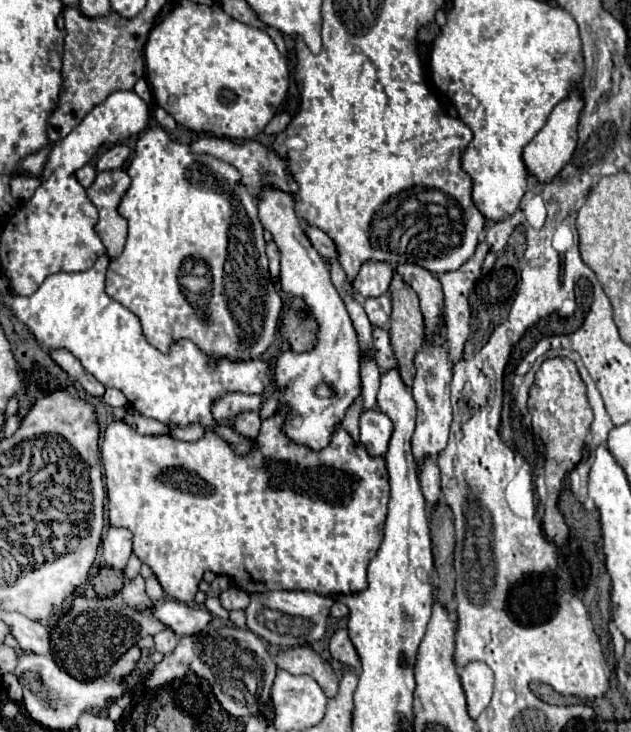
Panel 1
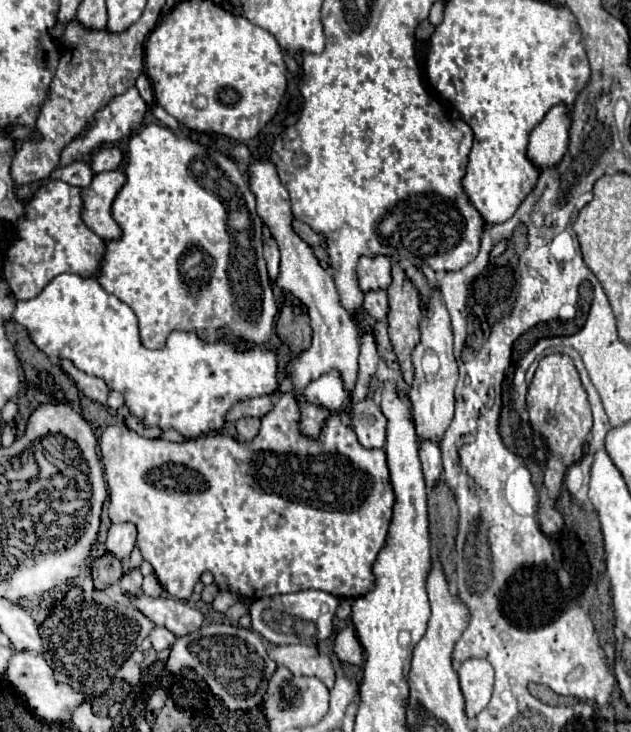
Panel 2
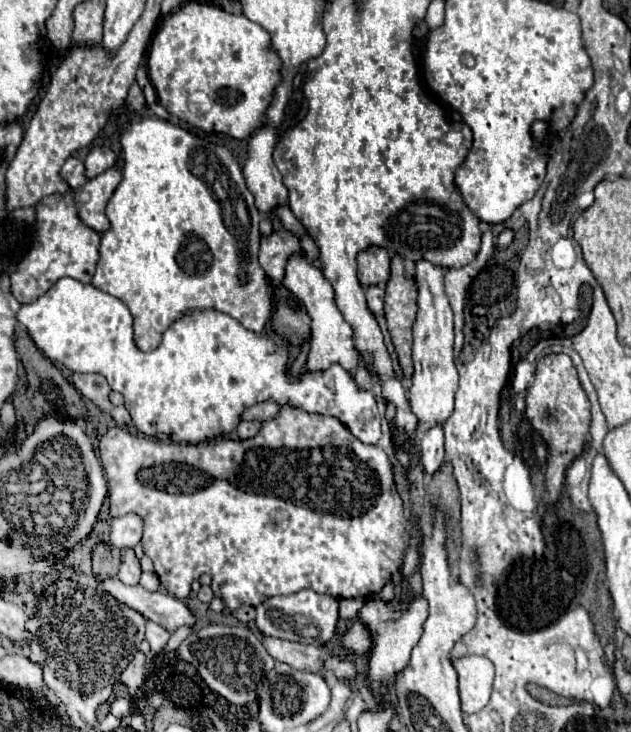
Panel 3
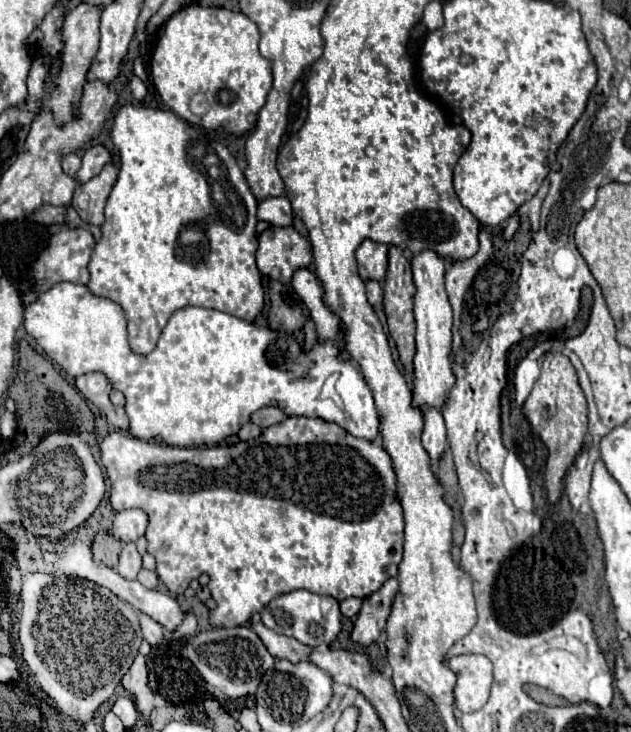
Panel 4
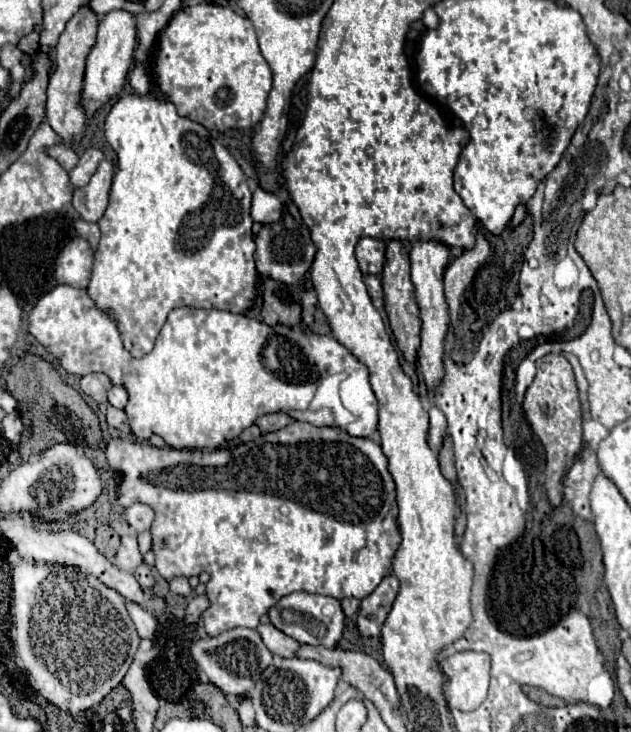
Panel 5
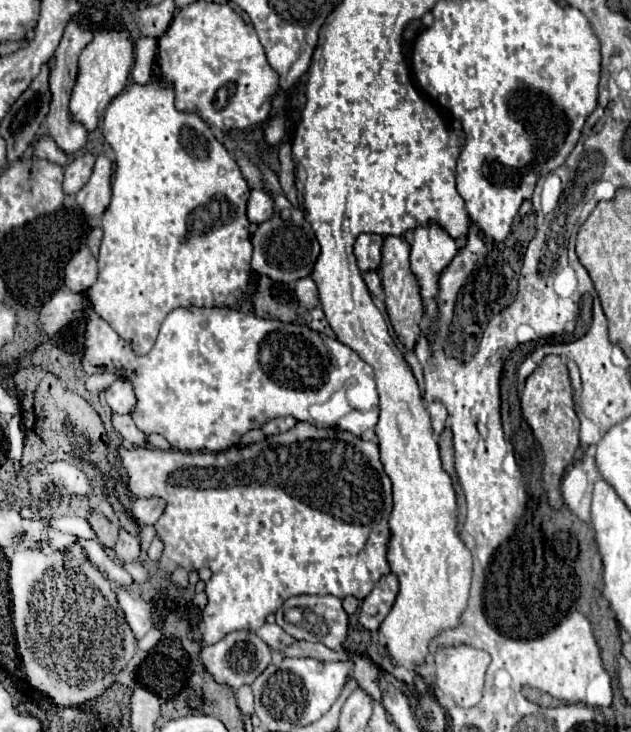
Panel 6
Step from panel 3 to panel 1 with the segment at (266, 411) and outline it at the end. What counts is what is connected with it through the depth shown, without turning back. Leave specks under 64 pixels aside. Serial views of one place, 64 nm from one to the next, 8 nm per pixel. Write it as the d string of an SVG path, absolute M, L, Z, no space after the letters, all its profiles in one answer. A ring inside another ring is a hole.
M226 394L224 398L220 398L214 408L212 414L218 422L226 420L226 418L234 418L242 412L260 412L262 408L262 396L256 394Z

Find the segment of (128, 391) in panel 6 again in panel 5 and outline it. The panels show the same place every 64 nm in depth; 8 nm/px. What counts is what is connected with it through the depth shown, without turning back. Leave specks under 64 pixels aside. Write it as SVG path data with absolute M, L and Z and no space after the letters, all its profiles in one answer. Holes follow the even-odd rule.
M112 386L110 392L108 392L108 402L114 406L114 408L120 408L124 410L126 404L128 404L128 392L124 386Z

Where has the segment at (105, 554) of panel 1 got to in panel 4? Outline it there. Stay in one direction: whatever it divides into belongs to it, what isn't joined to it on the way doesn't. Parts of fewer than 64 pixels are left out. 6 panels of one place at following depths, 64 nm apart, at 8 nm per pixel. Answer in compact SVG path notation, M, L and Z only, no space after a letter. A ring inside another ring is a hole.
M130 508L116 514L112 534L122 542L136 542L148 526L148 514L142 508Z

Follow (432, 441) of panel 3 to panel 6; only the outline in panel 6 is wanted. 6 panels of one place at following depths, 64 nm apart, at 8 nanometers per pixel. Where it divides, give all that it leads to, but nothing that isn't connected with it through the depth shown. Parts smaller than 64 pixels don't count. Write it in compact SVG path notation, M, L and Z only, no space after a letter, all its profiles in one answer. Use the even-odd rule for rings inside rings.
M436 400L436 402L430 402L430 404L428 404L428 414L430 414L430 418L432 418L434 434L438 436L438 434L444 430L444 424L446 424L446 416L448 416L448 412L446 412L444 404L440 404L440 402Z

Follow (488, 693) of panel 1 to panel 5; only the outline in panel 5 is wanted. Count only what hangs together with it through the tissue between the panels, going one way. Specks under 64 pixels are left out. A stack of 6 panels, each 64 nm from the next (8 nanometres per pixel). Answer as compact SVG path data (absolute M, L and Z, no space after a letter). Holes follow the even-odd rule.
M456 652L440 660L440 670L446 676L444 696L448 706L474 710L484 702L490 682L490 656L486 652Z

